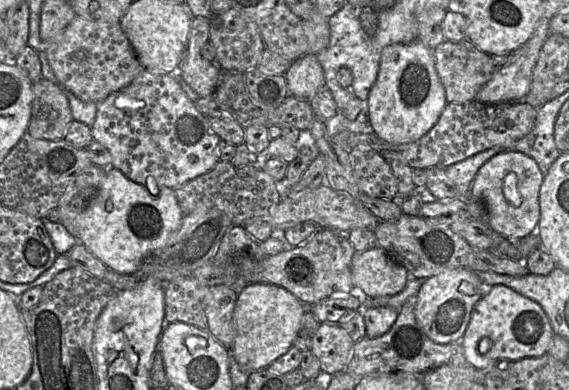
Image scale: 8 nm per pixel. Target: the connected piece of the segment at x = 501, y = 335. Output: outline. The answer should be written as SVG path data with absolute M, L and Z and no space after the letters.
M504 286L488 287L475 304L461 338L466 360L477 370L491 370L499 360L519 360L547 354L553 329L543 308L532 299Z

